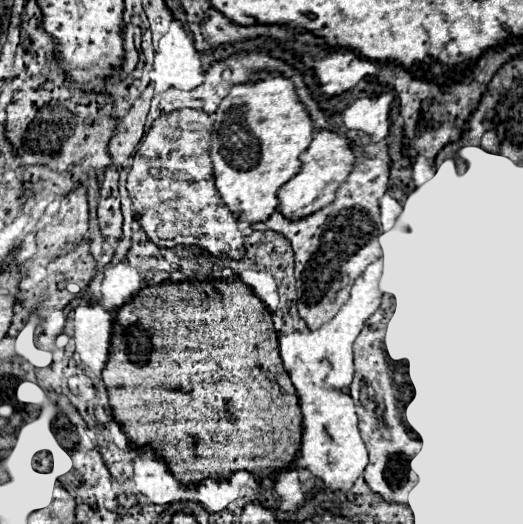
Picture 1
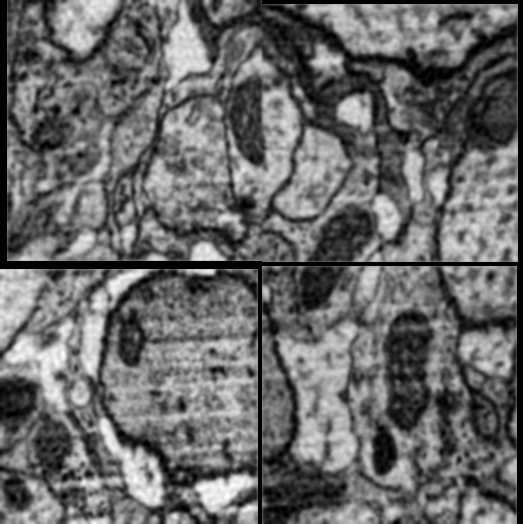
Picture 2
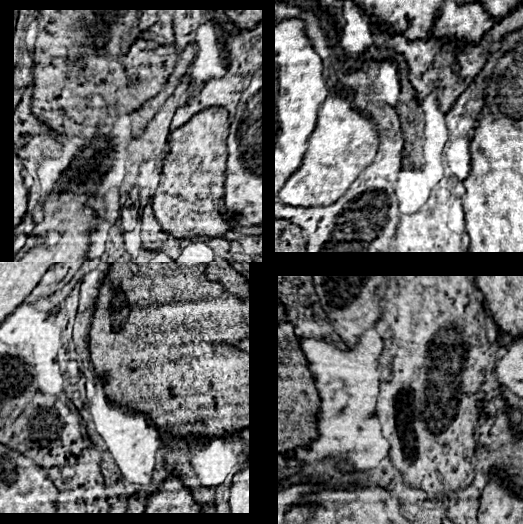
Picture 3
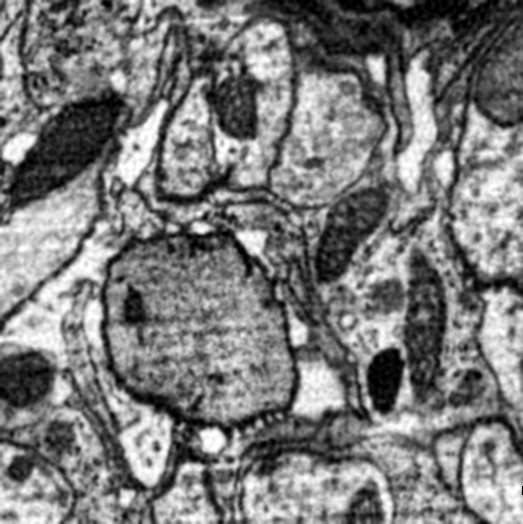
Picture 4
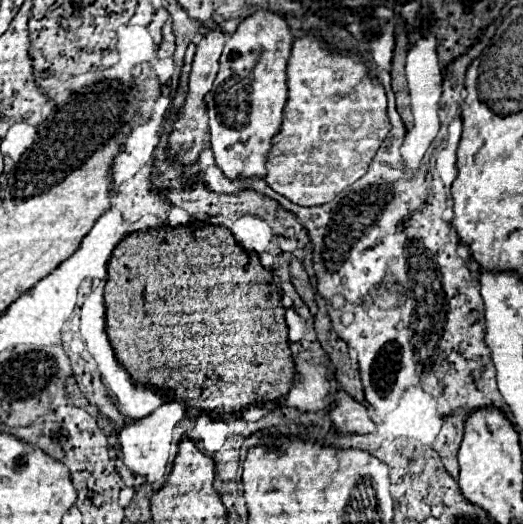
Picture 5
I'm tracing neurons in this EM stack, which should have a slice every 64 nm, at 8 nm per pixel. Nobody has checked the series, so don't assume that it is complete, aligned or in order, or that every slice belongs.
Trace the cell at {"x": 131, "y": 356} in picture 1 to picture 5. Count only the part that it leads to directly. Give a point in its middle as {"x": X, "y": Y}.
{"x": 189, "y": 313}

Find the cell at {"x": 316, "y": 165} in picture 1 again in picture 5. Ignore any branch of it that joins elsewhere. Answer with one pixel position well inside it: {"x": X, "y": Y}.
{"x": 336, "y": 115}

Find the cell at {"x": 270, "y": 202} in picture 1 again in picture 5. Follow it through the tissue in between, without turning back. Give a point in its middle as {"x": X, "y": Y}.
{"x": 246, "y": 108}

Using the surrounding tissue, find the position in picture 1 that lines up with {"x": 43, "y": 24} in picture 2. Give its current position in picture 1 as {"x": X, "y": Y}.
{"x": 48, "y": 13}

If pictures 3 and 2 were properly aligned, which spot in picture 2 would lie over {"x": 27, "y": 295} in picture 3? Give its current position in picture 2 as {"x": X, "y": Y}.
{"x": 29, "y": 315}

